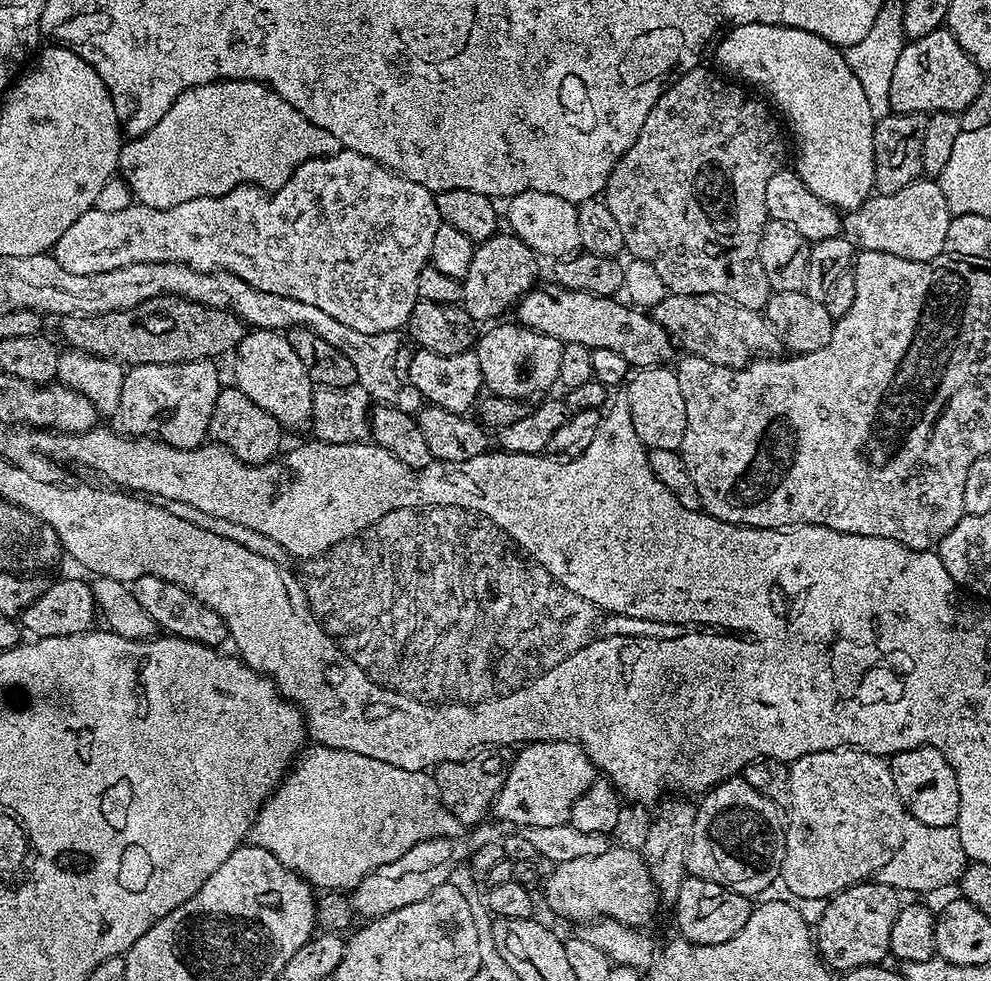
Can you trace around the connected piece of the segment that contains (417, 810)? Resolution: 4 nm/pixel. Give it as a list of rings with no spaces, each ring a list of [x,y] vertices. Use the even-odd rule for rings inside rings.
[[[312,746],[297,759],[294,767],[276,787],[275,792],[261,806],[260,813],[252,823],[250,840],[255,847],[270,850],[270,854],[274,854],[274,858],[278,858],[278,862],[282,862],[282,866],[286,866],[291,872],[297,872],[303,880],[312,885],[313,889],[351,890],[366,874],[370,874],[378,866],[386,866],[386,862],[394,862],[394,858],[402,858],[402,854],[406,854],[406,850],[410,850],[418,842],[456,838],[459,832],[462,832],[462,825],[458,822],[458,818],[454,818],[454,814],[445,808],[444,803],[440,800],[440,793],[436,791],[435,779],[427,771],[402,770],[398,766],[390,766],[390,762],[378,762],[378,758],[366,758],[366,754]]]

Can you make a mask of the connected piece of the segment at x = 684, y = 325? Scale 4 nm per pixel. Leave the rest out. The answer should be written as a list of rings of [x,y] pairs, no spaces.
[[[671,293],[654,309],[654,318],[675,341],[684,346],[684,352],[706,358],[727,368],[744,368],[754,358],[776,354],[782,348],[782,339],[763,311],[747,308],[722,294]]]

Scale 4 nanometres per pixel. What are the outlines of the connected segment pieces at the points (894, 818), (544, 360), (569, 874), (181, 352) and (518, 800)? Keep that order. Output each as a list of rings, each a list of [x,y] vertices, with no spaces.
[[[835,748],[834,750],[822,750],[814,754],[806,754],[802,758],[791,761],[788,773],[790,774],[790,782],[788,783],[786,800],[787,803],[792,803],[792,809],[786,812],[786,831],[784,833],[786,850],[784,851],[782,884],[789,888],[789,893],[798,898],[822,898],[823,900],[828,900],[835,896],[837,892],[875,877],[890,862],[899,847],[902,846],[910,821],[908,808],[898,794],[898,786],[894,786],[891,763],[885,757],[876,756],[873,752],[864,752],[861,748]]]
[[[511,322],[512,324],[500,324],[497,323],[495,326],[497,328],[492,328],[488,333],[481,335],[479,339],[477,339],[474,345],[474,351],[476,353],[476,357],[478,358],[478,366],[482,366],[482,378],[484,379],[484,387],[487,389],[491,395],[501,396],[502,398],[514,398],[515,400],[526,400],[531,401],[533,399],[532,396],[539,397],[541,394],[539,392],[544,392],[547,388],[556,388],[558,384],[558,370],[562,366],[562,350],[564,349],[564,344],[556,337],[551,336],[550,334],[544,334],[542,332],[536,332],[532,328],[526,328],[523,324],[519,322]]]
[[[610,846],[604,854],[597,857],[573,858],[562,861],[552,868],[548,881],[544,884],[544,900],[564,920],[584,920],[593,922],[601,918],[617,920],[634,929],[643,929],[656,916],[658,909],[658,895],[654,882],[651,880],[650,870],[643,855],[632,848],[616,848]]]
[[[155,296],[124,312],[99,312],[93,316],[65,316],[59,321],[60,332],[69,349],[89,352],[125,366],[137,364],[185,364],[195,360],[212,360],[223,352],[231,353],[242,342],[246,325],[232,312],[199,304],[181,296]]]
[[[537,740],[525,743],[511,761],[506,782],[494,805],[495,819],[505,820],[520,830],[568,824],[574,802],[578,802],[580,795],[597,779],[596,765],[576,741]]]

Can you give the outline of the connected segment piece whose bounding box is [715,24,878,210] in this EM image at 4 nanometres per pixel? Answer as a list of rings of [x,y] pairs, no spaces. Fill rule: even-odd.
[[[738,24],[728,34],[724,41],[721,39],[715,45],[716,60],[721,64],[719,67],[749,85],[757,84],[765,88],[769,92],[767,95],[780,103],[779,111],[788,112],[796,127],[796,136],[800,139],[798,171],[804,184],[815,196],[837,210],[859,209],[873,195],[876,183],[874,134],[878,117],[872,112],[866,90],[862,90],[862,82],[858,82],[854,70],[848,65],[847,55],[818,34],[810,34],[801,28],[787,28],[781,24]]]

